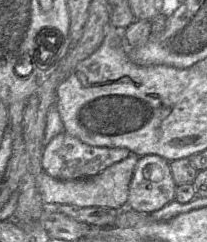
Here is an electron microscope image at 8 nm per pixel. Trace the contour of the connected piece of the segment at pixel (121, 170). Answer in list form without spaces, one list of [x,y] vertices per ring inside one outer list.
[[[131,154],[99,174],[82,179],[60,180],[41,171],[36,178],[37,189],[45,204],[122,208],[127,206],[129,184],[138,158],[137,155]]]

